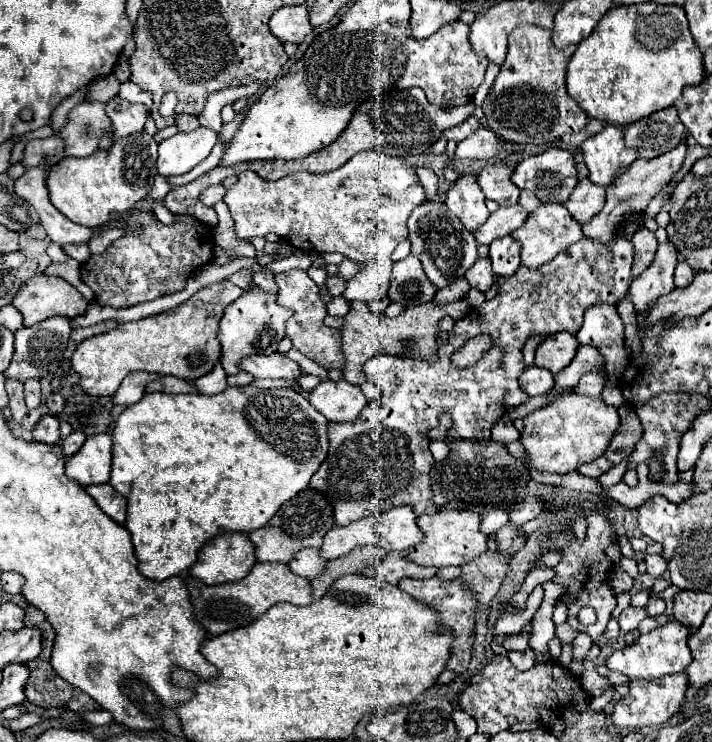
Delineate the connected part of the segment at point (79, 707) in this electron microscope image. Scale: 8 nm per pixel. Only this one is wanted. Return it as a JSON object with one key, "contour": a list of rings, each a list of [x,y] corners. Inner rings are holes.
{"contour":[[[28,607],[26,609],[26,625],[38,625],[38,629],[44,633],[44,649],[42,649],[42,655],[36,657],[34,661],[28,663],[30,667],[30,679],[26,681],[26,699],[32,703],[32,705],[38,705],[38,707],[66,707],[70,711],[76,711],[76,713],[84,713],[84,711],[92,711],[92,709],[98,709],[98,705],[84,693],[80,693],[80,689],[72,687],[70,683],[66,683],[62,677],[56,675],[56,671],[52,669],[50,665],[50,653],[52,653],[52,647],[54,647],[54,639],[56,639],[56,633],[54,629],[50,627],[50,623],[44,619],[44,615],[40,615],[40,611],[36,611],[36,607]]]}

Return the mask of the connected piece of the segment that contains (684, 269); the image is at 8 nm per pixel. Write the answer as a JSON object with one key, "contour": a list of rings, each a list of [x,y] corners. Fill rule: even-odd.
{"contour":[[[686,261],[678,263],[676,271],[674,271],[674,283],[676,283],[676,287],[688,287],[692,283],[692,279],[694,279],[694,271],[690,269],[690,265]]]}

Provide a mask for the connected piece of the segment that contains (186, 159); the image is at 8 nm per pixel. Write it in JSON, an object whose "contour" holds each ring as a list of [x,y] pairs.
{"contour":[[[198,127],[196,131],[176,133],[174,137],[162,139],[158,143],[158,173],[174,177],[192,171],[210,155],[216,141],[218,133],[208,127]]]}

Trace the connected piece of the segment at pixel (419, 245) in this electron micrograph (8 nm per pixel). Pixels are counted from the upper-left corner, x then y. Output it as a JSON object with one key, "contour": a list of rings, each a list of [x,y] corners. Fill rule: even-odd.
{"contour":[[[424,201],[420,207],[416,207],[408,219],[408,229],[412,253],[420,257],[428,279],[432,279],[438,289],[462,279],[478,259],[478,241],[440,201]]]}

